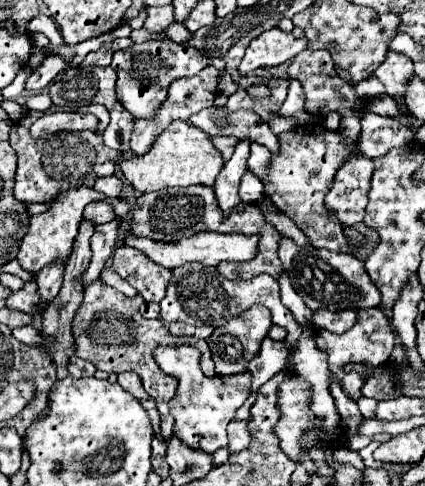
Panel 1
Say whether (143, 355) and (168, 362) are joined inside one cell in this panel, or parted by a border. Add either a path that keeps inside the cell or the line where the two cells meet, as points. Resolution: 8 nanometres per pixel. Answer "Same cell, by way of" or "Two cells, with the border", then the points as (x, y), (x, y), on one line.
Two cells, with the border (177, 389), (177, 380), (174, 377), (165, 375), (158, 368), (153, 357), (153, 351), (158, 346), (170, 344), (189, 344), (191, 346)

